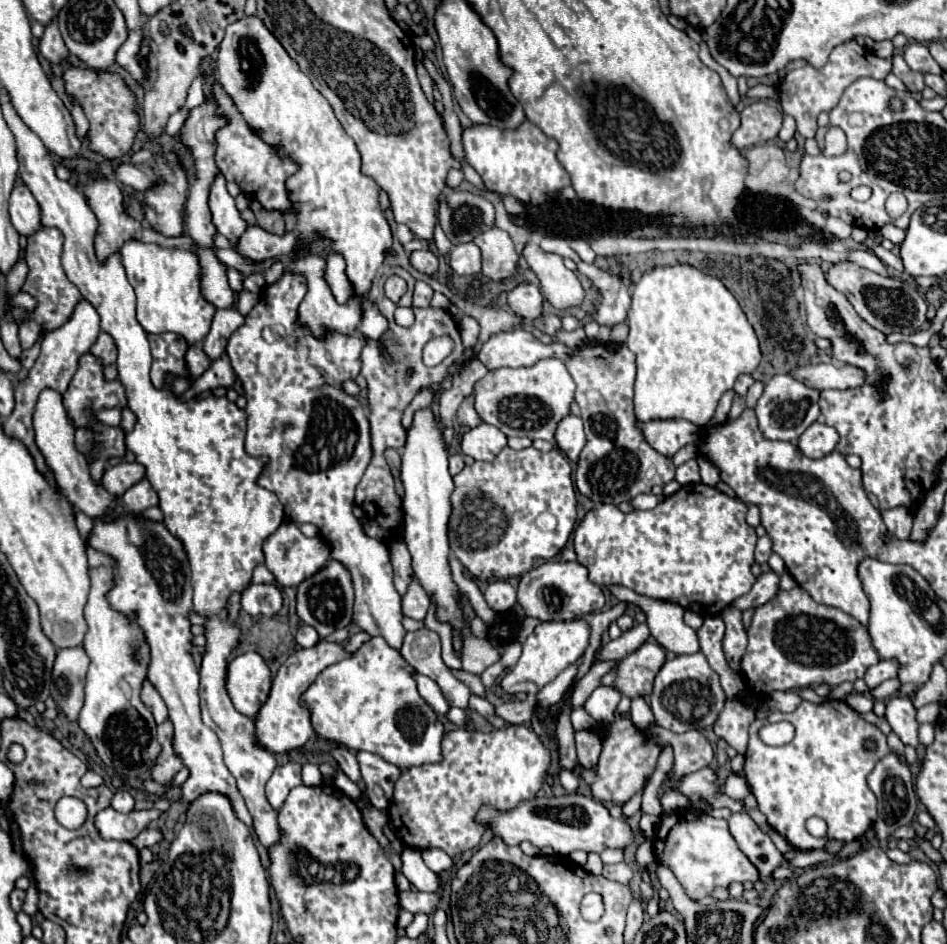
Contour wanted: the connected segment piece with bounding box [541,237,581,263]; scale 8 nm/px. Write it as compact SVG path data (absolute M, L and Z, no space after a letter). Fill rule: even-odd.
M543 237L541 239L541 247L545 251L551 251L551 253L557 253L561 257L571 257L575 263L579 263L581 259L577 257L577 253L573 253L573 249L569 247L569 243L563 239L563 237Z

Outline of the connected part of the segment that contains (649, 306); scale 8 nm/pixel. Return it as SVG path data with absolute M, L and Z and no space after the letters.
M687 263L673 267L655 267L653 271L645 273L641 281L633 287L627 325L627 347L637 357L635 415L639 421L667 419L655 421L655 425L645 425L637 421L637 429L655 451L667 457L673 457L685 445L699 445L703 433L703 429L699 427L705 427L707 421L713 417L721 395L733 389L733 383L739 375L753 373L761 361L759 341L737 299L719 279L705 275Z

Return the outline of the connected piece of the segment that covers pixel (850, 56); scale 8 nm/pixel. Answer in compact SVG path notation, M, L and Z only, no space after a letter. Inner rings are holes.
M855 41L841 43L839 47L833 49L833 53L829 55L829 61L821 69L815 69L811 65L803 65L803 67L795 67L789 73L785 73L785 77L779 83L781 109L783 109L783 113L795 117L797 131L805 139L809 139L809 137L815 137L817 133L817 115L821 111L829 113L839 103L839 97L843 95L843 89L847 89L847 85L851 85L859 77L885 79L889 73L891 73L891 61L889 59L875 57L875 53L863 49Z

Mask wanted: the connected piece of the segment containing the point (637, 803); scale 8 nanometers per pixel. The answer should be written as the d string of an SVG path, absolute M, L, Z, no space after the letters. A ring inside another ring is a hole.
M644 789L639 791L631 800L624 804L622 811L625 817L630 817L641 808L641 801Z

